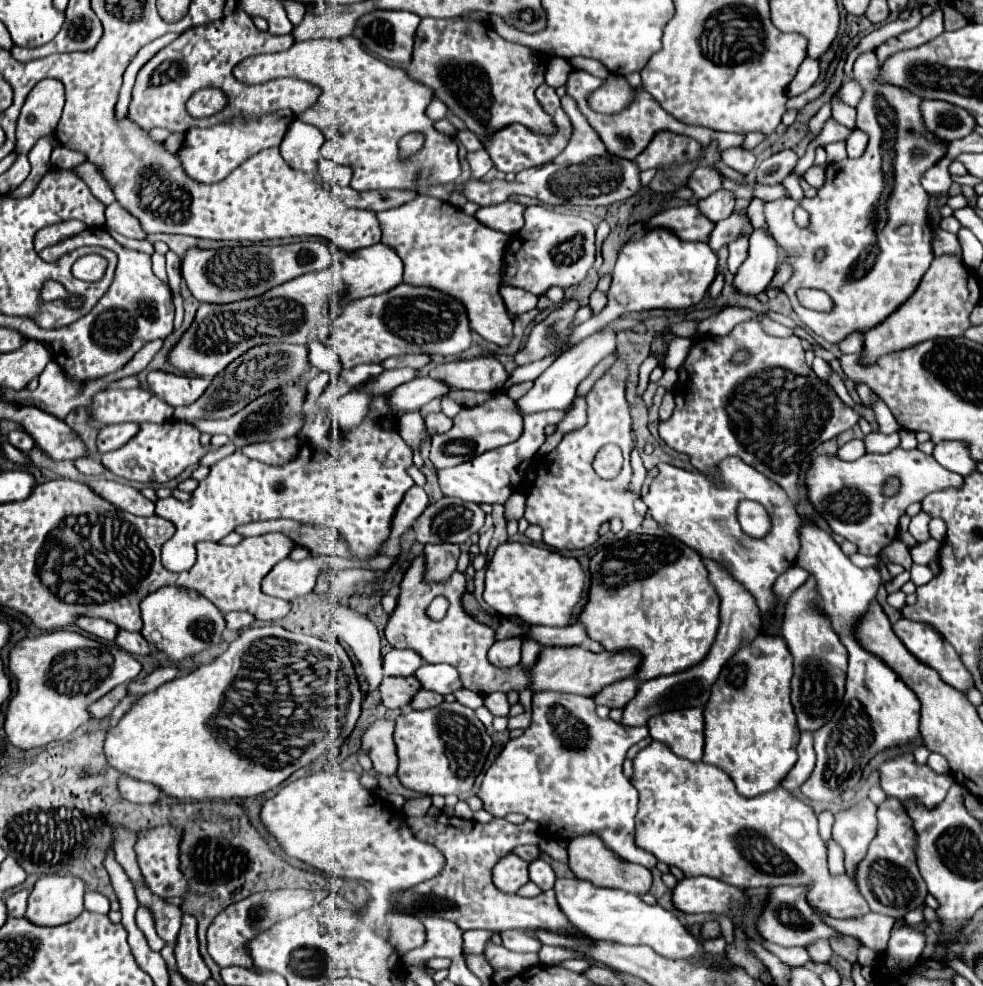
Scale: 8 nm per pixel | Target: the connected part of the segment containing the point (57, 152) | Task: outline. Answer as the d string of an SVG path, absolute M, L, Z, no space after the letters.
M55 147L51 153L51 165L59 169L73 169L85 161L85 155L79 151L71 151L67 147Z

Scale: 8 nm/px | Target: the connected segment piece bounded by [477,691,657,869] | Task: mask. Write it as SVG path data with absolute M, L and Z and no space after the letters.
M553 691L535 693L531 727L503 747L493 765L487 769L477 797L483 801L483 809L493 817L523 813L529 821L537 821L543 831L557 831L559 837L565 839L595 831L621 859L653 869L657 865L653 853L635 845L635 815L639 795L631 781L623 775L627 749L645 737L649 737L647 727L623 727L611 719L599 719L595 715L595 703L589 697Z

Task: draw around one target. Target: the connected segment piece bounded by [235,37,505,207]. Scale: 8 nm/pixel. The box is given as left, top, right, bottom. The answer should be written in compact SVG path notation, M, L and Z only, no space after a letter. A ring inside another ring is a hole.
M343 37L343 39L313 39L313 41L301 41L301 43L293 43L293 45L291 45L291 49L287 49L285 53L277 53L277 55L257 55L257 57L245 59L245 61L241 61L241 63L239 63L239 65L235 67L235 77L237 77L239 81L247 81L247 83L263 83L263 81L269 81L269 79L273 79L273 77L295 77L295 79L301 79L301 81L307 81L307 83L313 83L313 85L317 85L317 87L319 87L319 89L321 90L321 94L317 99L317 102L314 105L311 105L311 107L309 107L309 109L307 109L305 113L301 113L298 118L309 125L317 127L317 129L319 129L319 131L323 133L323 137L325 137L325 143L323 143L323 145L321 146L321 155L325 157L325 159L335 161L335 163L341 163L341 165L347 165L347 167L351 167L351 169L353 169L353 175L355 175L355 177L353 177L353 181L351 181L351 183L353 183L353 189L355 189L355 191L373 191L373 189L401 189L401 191L415 191L415 189L417 189L419 185L429 185L429 187L421 187L421 189L417 189L417 193L423 193L423 195L433 195L433 197L437 197L437 199L445 199L445 201L447 201L453 189L461 189L461 191L463 191L463 193L467 195L467 199L469 199L469 201L473 201L473 203L477 203L477 205L481 205L481 207L483 207L483 205L497 205L497 203L505 201L505 193L501 193L501 181L499 181L499 179L493 179L493 181L473 181L473 183L463 183L463 185L453 185L453 183L447 183L447 185L431 185L431 183L445 183L445 181L455 181L455 179L457 179L457 177L461 175L461 167L459 167L459 159L457 159L457 143L455 143L455 139L453 139L453 137L449 137L449 135L443 135L443 133L435 131L435 127L433 127L433 121L431 121L431 119L429 119L429 117L425 115L425 109L427 109L427 105L429 105L429 103L431 103L431 99L433 99L433 91L431 91L429 87L425 87L425 85L419 85L419 83L415 83L415 81L413 81L413 79L411 79L411 77L409 77L409 75L407 75L407 73L405 73L403 69L399 69L399 67L393 67L393 65L385 63L383 59L377 59L377 57L369 55L369 52L363 49L363 45L361 45L361 43L359 43L359 41L355 39L355 37ZM345 59L349 61L349 65L355 65L355 67L353 67L353 69L349 67L347 71L341 71L341 69L343 69L343 65L345 65ZM407 133L423 133L423 137L425 137L425 145L423 145L423 149L421 149L421 151L419 151L417 155L413 155L411 159L407 159L407 161L399 161L399 157L397 157L397 143L399 143L399 139L401 139L403 135L407 135Z

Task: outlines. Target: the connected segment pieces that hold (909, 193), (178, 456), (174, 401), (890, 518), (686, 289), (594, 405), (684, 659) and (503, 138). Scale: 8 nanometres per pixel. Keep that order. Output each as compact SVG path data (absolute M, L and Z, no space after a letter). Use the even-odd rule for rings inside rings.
M873 51L861 53L859 59L853 65L855 79L865 87L865 95L861 103L857 105L857 127L869 135L869 143L865 153L859 159L843 159L839 163L827 165L825 183L819 189L817 197L793 201L793 199L781 199L773 203L765 203L765 219L771 227L771 233L775 241L781 245L781 249L787 255L787 261L793 265L795 273L793 277L781 287L781 291L791 299L791 305L795 313L801 317L801 321L819 337L823 337L829 343L839 343L847 335L855 331L869 331L877 323L881 323L887 315L891 315L901 303L905 303L911 293L917 289L921 277L929 269L933 261L933 249L931 249L931 227L927 217L927 205L929 195L921 187L921 175L933 167L939 159L945 157L947 147L945 143L935 135L935 141L927 139L929 129L925 129L925 121L921 121L921 99L907 89L899 89L895 85L883 85L875 83L873 77L877 77L879 61ZM919 147L927 155L913 157L913 149ZM801 205L811 215L811 225L807 229L799 229L793 221L795 207ZM823 247L825 257L821 261L813 259L813 253ZM811 287L821 289L829 293L835 301L835 309L831 313L819 313L805 309L797 301L797 289Z
M165 421L161 425L143 423L141 433L137 433L137 437L133 437L121 449L103 453L101 461L107 469L111 469L119 477L141 483L165 483L175 479L189 465L197 465L199 459L211 449L211 445L203 447L199 443L199 437L201 431L189 423L181 423L181 421Z
M153 370L147 376L147 383L152 393L175 408L197 401L207 389L209 379Z
M901 447L885 455L865 453L857 461L843 461L837 455L819 455L811 461L805 475L807 499L811 501L813 509L829 523L833 533L853 541L863 555L879 555L889 541L899 537L899 517L911 503L921 501L933 491L961 485L963 477L943 469L933 455L925 455L919 449L905 451ZM891 475L901 479L901 493L895 497L885 497L881 491L885 479Z
M667 229L647 231L643 239L629 241L619 251L615 269L611 273L613 281L611 281L611 289L607 295L609 297L607 307L599 315L575 327L573 337L569 337L569 345L565 345L565 349L561 351L575 347L577 343L581 343L581 339L589 337L591 333L597 333L609 321L625 313L645 311L645 309L693 307L705 297L715 275L717 275L717 255L711 251L707 243L685 243Z
M617 359L615 365L593 385L587 395L587 425L577 431L565 433L557 449L545 456L549 465L536 468L537 483L527 493L525 519L531 525L539 525L543 529L543 541L559 551L583 549L593 545L599 539L599 527L613 517L619 517L623 521L625 531L635 531L643 521L643 517L633 509L637 495L629 489L633 475L633 469L629 465L633 433L629 403L625 401L625 381L627 367ZM607 443L619 445L625 457L623 469L613 481L597 477L591 467L595 453Z
M629 535L621 541L615 541L607 547L601 547L593 559L591 559L591 591L589 591L589 603L585 605L583 613L579 615L579 621L587 627L587 633L591 639L599 641L607 651L625 651L625 649L637 649L643 655L643 663L639 667L637 679L639 681L647 681L659 675L673 675L673 673L681 673L685 669L689 669L691 665L697 665L697 661L703 661L715 641L717 635L717 627L719 627L719 595L713 587L713 583L709 581L709 571L703 563L703 557L695 551L689 549L685 543L677 541L675 537L651 537L651 535Z
M541 85L537 91L537 99L541 101L541 107L545 109L545 113L551 115L557 131L553 135L541 135L541 133L535 133L531 131L529 127L521 125L521 123L513 123L501 131L497 131L495 135L491 135L487 141L485 141L485 149L489 153L489 157L493 159L493 165L503 171L503 173L519 173L523 169L531 169L531 167L541 167L545 163L551 163L569 143L569 137L571 137L571 123L569 123L569 117L565 115L565 111L561 109L561 101L555 93L553 87L549 85Z

